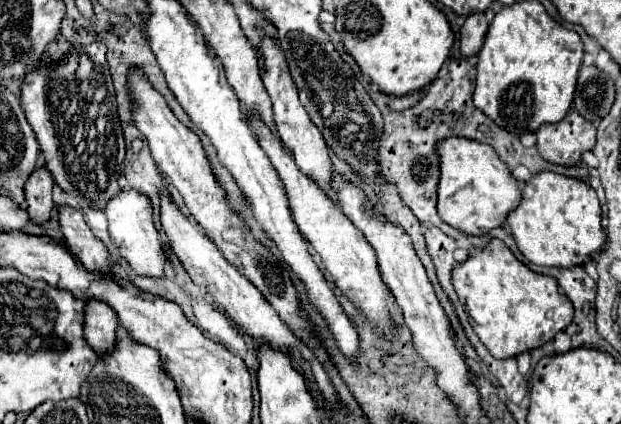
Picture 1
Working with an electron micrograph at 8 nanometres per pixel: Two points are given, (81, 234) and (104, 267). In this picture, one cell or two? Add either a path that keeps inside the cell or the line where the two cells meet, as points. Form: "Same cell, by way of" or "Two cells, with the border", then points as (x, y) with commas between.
Same cell, by way of (95, 247)

